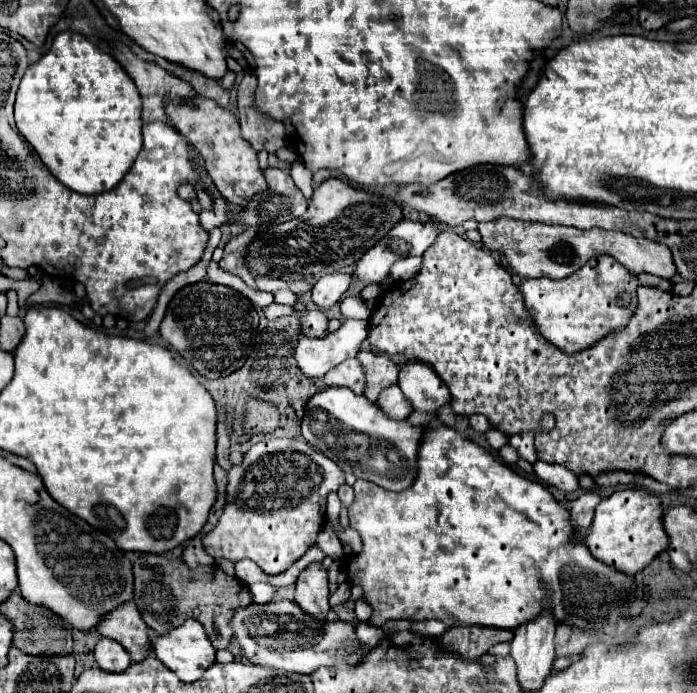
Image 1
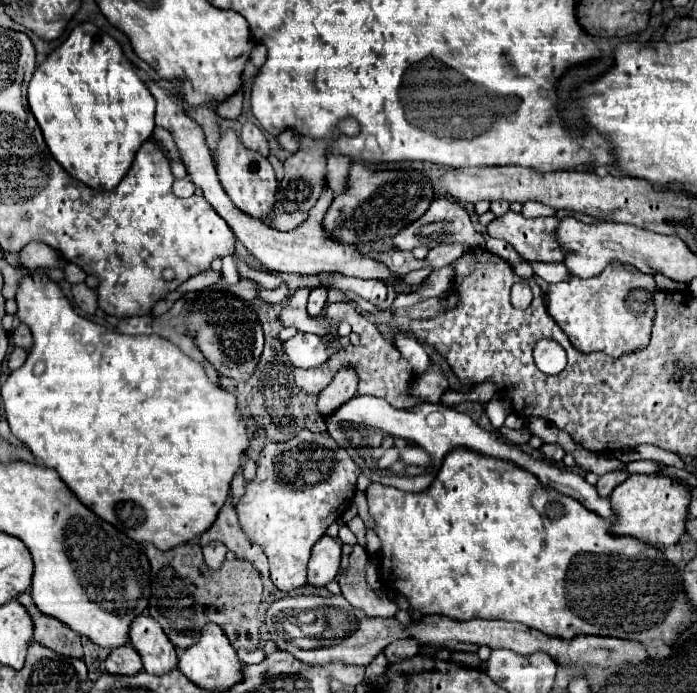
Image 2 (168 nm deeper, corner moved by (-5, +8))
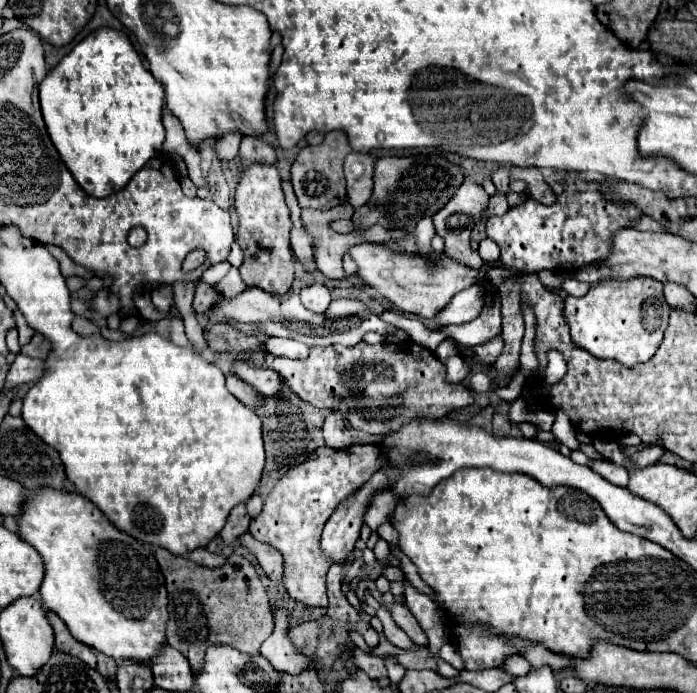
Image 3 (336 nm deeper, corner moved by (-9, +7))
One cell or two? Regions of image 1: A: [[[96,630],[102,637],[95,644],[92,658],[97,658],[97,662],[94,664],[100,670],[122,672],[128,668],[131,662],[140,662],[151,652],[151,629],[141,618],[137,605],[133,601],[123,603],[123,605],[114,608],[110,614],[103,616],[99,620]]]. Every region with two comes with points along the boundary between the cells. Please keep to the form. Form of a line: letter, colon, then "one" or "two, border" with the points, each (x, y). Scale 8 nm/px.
A: two, border (102, 637), (114, 639), (126, 651), (132, 661)

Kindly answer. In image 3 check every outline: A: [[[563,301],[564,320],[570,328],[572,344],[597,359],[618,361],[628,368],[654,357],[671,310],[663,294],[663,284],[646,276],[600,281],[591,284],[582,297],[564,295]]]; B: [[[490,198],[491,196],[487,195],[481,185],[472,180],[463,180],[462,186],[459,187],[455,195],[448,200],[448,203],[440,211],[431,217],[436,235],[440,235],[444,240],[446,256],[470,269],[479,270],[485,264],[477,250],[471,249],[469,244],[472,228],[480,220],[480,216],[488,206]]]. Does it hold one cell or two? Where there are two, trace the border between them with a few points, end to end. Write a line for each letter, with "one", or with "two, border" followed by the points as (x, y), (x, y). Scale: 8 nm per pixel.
A: one
B: one

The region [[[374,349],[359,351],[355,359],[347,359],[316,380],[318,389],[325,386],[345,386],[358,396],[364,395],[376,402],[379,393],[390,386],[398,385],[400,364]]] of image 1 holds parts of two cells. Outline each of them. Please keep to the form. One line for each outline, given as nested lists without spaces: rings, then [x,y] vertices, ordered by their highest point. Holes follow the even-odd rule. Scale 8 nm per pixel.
[[[371,348],[368,351],[359,351],[356,359],[362,365],[365,373],[366,388],[364,396],[371,402],[376,402],[383,389],[398,385],[400,364],[395,364],[395,361],[397,361],[395,358],[383,356]]]
[[[347,359],[329,370],[323,378],[316,380],[318,389],[325,386],[345,386],[358,396],[364,395],[366,378],[358,359]]]

